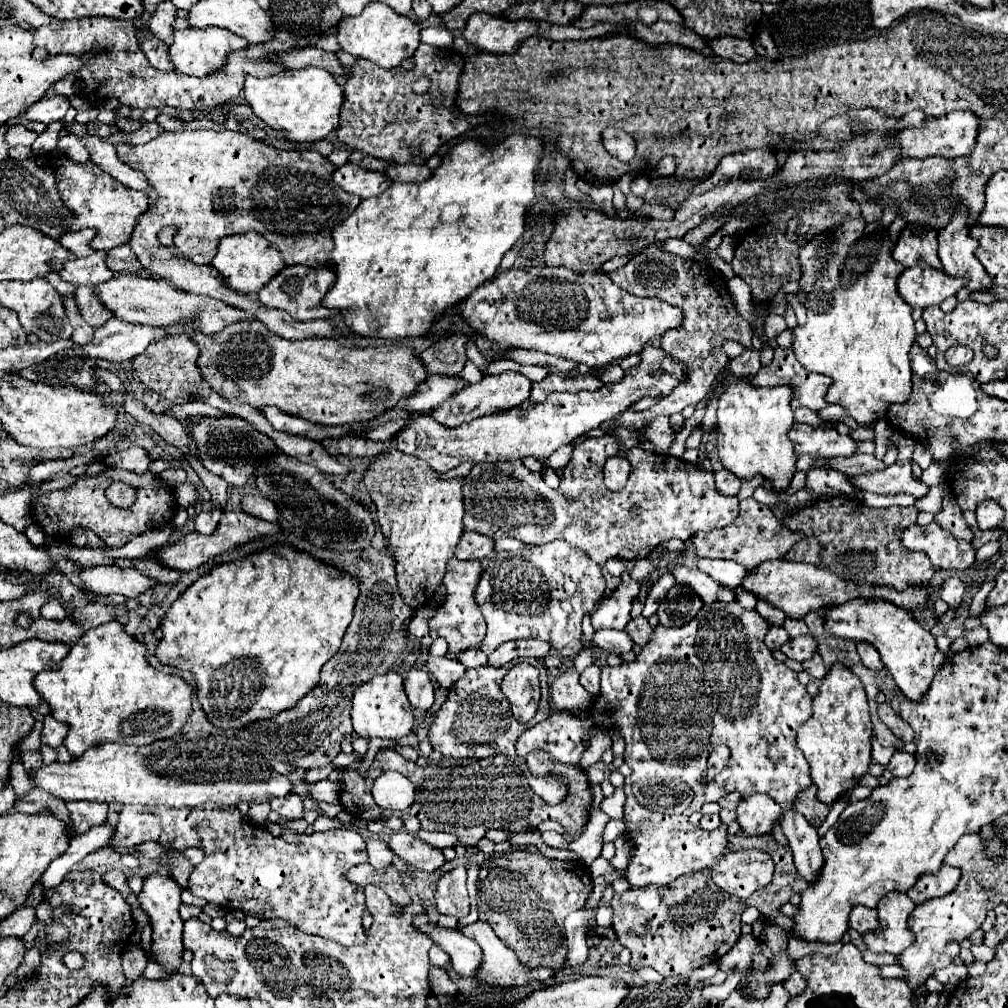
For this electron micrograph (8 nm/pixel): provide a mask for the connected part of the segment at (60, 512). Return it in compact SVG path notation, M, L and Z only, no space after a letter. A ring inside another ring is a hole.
M102 472L94 478L78 478L68 490L56 490L56 492L48 494L46 498L42 498L34 506L32 514L34 514L36 522L44 528L44 532L54 536L56 540L66 540L68 532L74 526L84 526L84 528L94 530L112 548L126 544L128 540L146 532L148 528L164 526L172 520L172 514L176 510L174 500L172 500L172 488L166 486L164 482L160 482L156 476L140 474L140 498L134 502L134 506L130 510L114 508L106 500L104 490L110 482L112 482L112 478L106 472Z

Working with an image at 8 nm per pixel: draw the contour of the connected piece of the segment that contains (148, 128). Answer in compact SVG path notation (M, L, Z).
M146 122L146 124L144 124L140 130L136 130L136 132L114 132L114 134L108 136L106 140L108 140L110 144L116 144L116 142L120 142L120 140L126 140L126 142L130 142L130 144L144 144L144 142L156 138L160 132L162 132L162 128L160 128L156 122Z

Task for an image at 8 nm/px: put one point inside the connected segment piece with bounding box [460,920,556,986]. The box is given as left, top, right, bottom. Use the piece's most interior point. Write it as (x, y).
(500, 967)

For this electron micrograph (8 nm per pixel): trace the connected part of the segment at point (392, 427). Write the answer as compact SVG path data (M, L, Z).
M394 420L394 422L386 422L382 426L376 426L374 430L368 430L366 432L366 438L372 438L372 440L388 440L394 436L394 432L398 432L408 420Z

